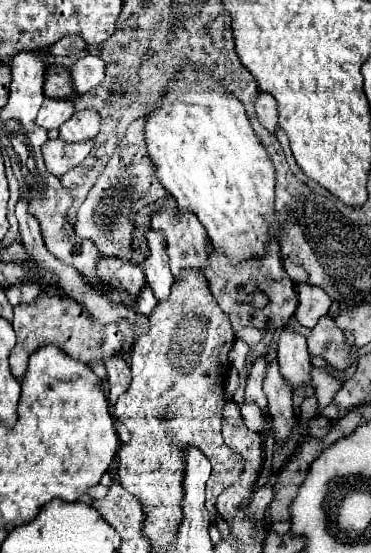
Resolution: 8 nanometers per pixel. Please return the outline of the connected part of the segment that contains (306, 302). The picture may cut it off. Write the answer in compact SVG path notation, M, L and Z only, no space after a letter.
M299 284L297 296L299 296L299 304L297 304L295 320L301 326L313 328L317 324L317 320L327 314L327 310L331 306L331 298L327 296L327 292L323 288L317 288L311 284Z

